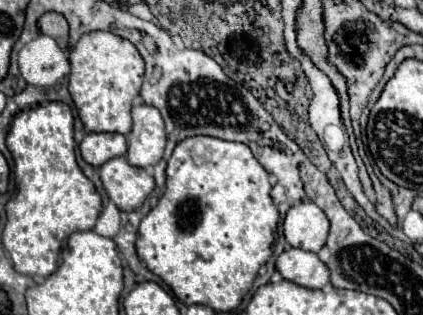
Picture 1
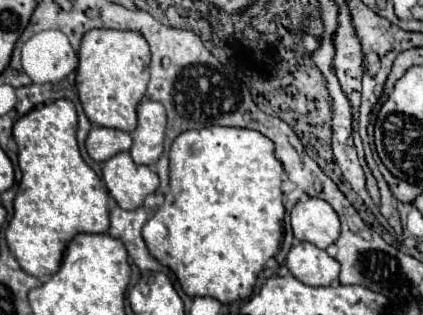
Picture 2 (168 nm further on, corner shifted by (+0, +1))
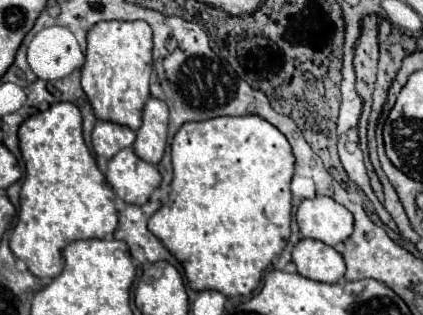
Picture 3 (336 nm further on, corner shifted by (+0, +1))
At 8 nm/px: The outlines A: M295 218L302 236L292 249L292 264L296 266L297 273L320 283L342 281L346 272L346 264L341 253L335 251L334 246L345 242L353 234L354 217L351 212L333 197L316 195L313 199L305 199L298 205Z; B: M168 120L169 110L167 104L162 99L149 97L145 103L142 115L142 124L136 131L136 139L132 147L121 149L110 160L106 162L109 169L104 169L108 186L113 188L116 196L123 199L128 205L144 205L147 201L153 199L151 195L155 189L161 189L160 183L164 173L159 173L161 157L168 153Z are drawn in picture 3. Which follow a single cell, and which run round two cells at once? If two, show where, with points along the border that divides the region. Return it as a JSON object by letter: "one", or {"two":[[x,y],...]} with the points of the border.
{"A":{"two":[[301,237],[315,238],[333,246]]},"B":{"two":[[132,147],[132,150],[138,156],[158,166]]}}

